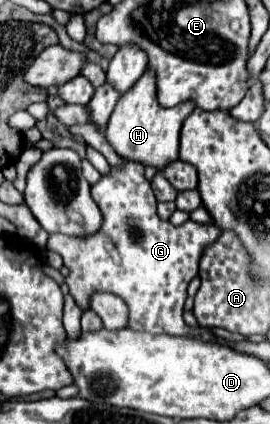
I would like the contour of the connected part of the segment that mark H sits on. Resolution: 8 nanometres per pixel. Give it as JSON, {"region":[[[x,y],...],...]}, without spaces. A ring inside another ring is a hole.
{"region":[[[145,71],[137,85],[133,85],[117,103],[117,107],[111,113],[111,119],[107,123],[107,139],[117,151],[117,155],[141,161],[143,165],[155,165],[157,169],[163,169],[169,161],[175,161],[179,155],[179,131],[183,121],[191,115],[195,109],[195,103],[189,99],[177,107],[163,107],[157,101],[157,75],[153,71]]]}

